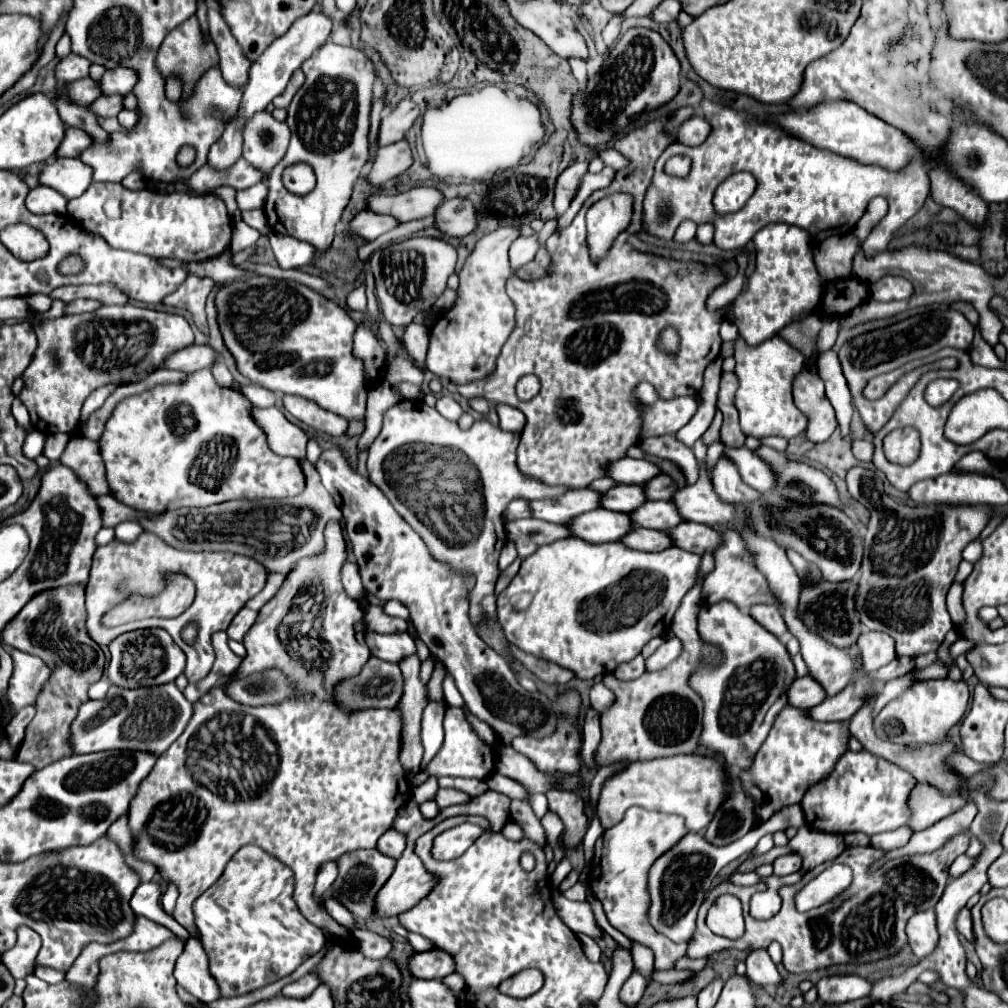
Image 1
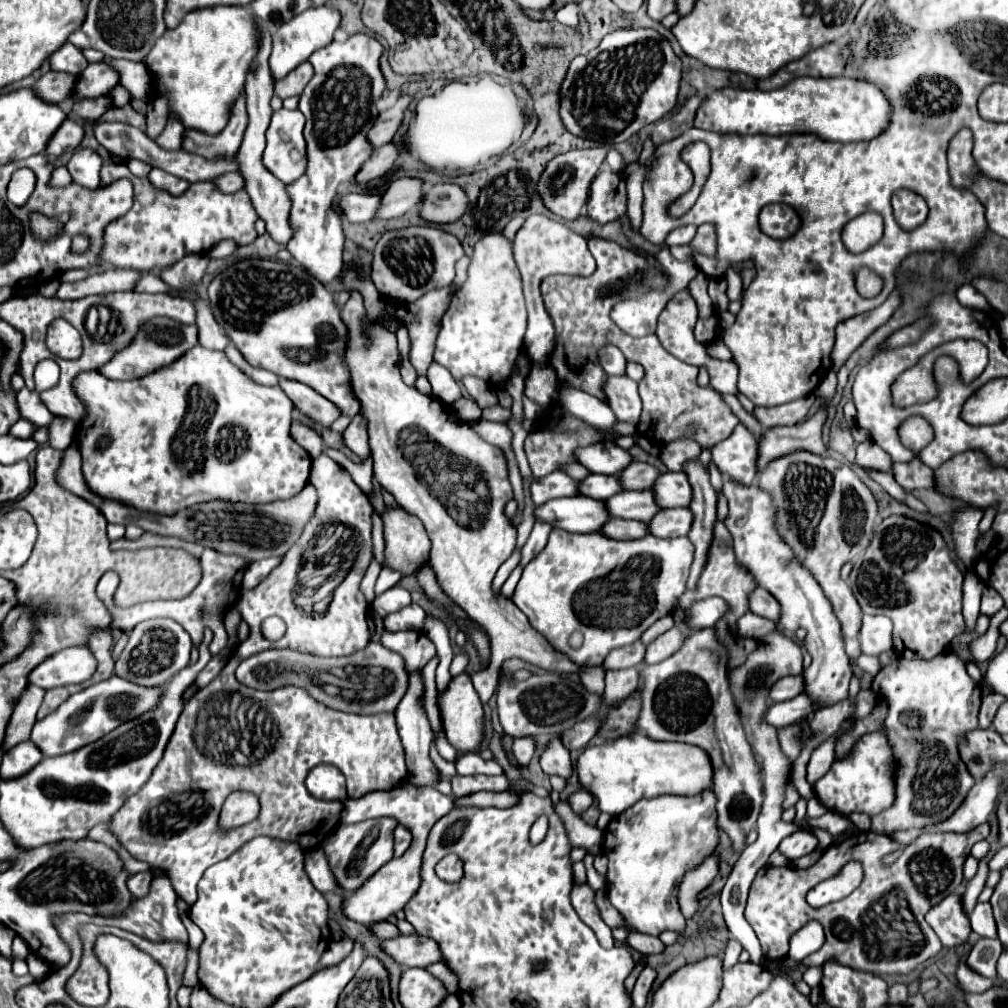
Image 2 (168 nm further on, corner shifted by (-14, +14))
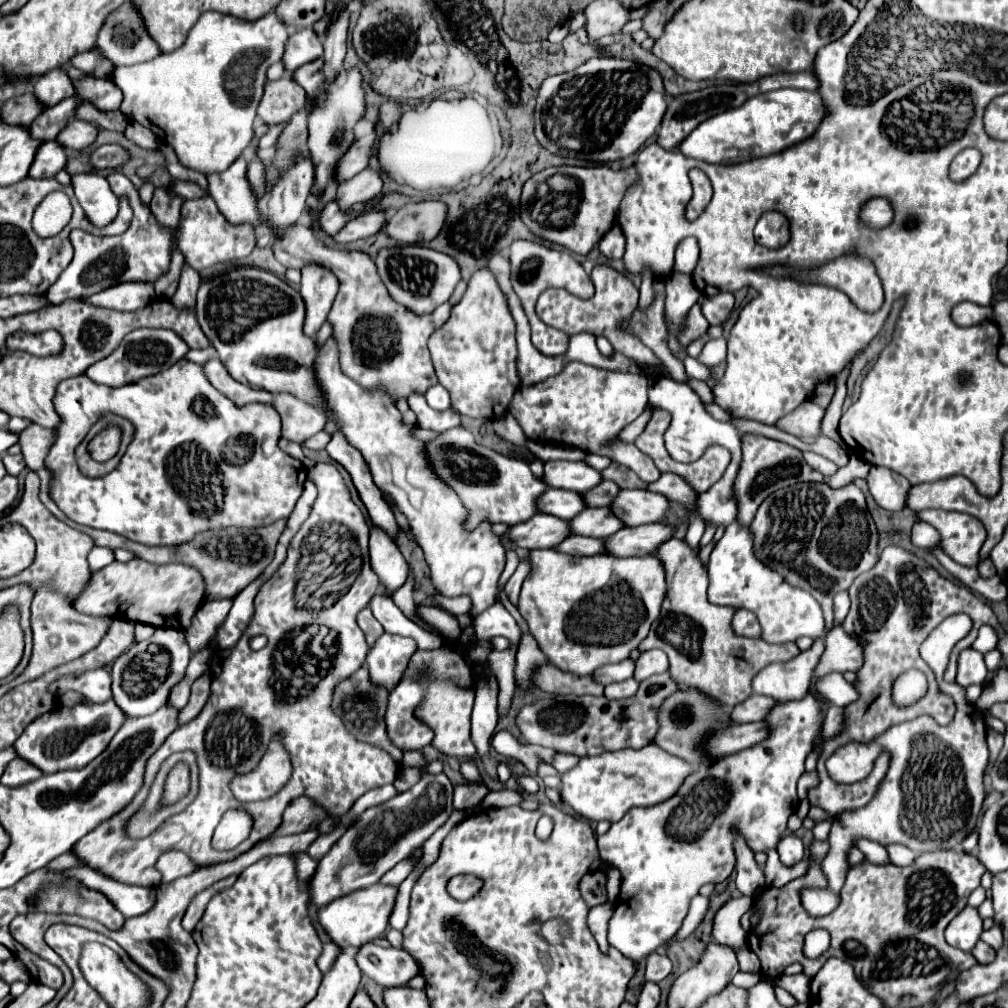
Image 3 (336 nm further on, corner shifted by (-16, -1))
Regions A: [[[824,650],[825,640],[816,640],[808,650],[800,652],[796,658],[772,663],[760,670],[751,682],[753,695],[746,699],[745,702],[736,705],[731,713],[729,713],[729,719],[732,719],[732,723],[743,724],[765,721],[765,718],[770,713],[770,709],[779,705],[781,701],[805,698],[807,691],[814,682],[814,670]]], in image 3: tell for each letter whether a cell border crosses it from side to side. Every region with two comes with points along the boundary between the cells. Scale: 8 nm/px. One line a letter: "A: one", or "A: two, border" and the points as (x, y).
A: two, border (753, 695), (771, 695), (779, 702)

